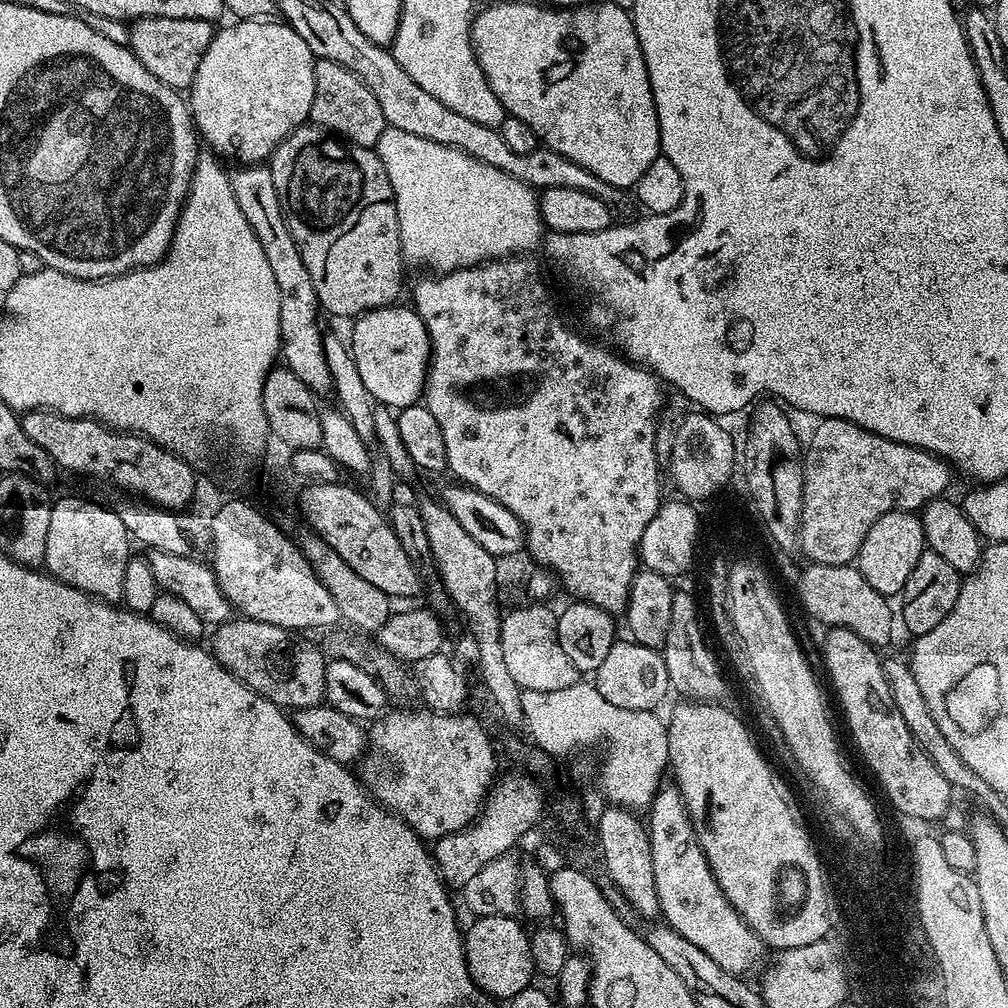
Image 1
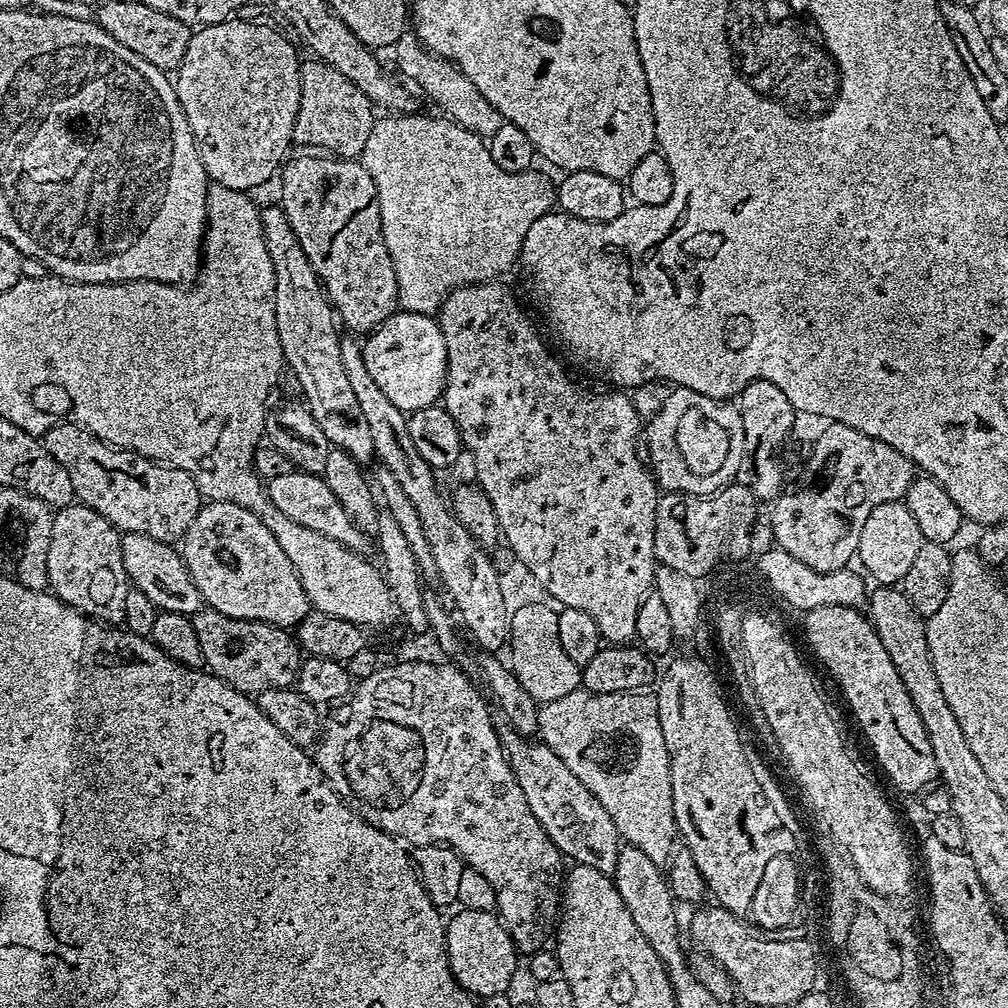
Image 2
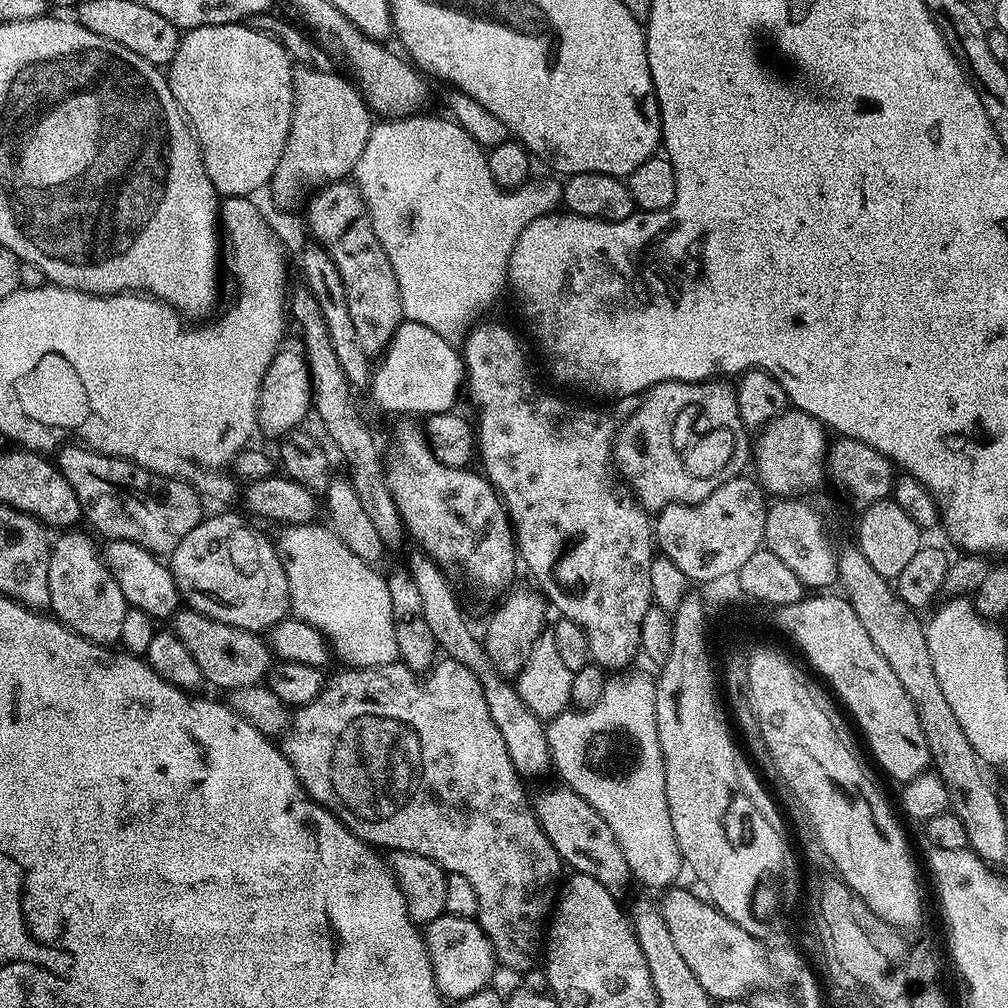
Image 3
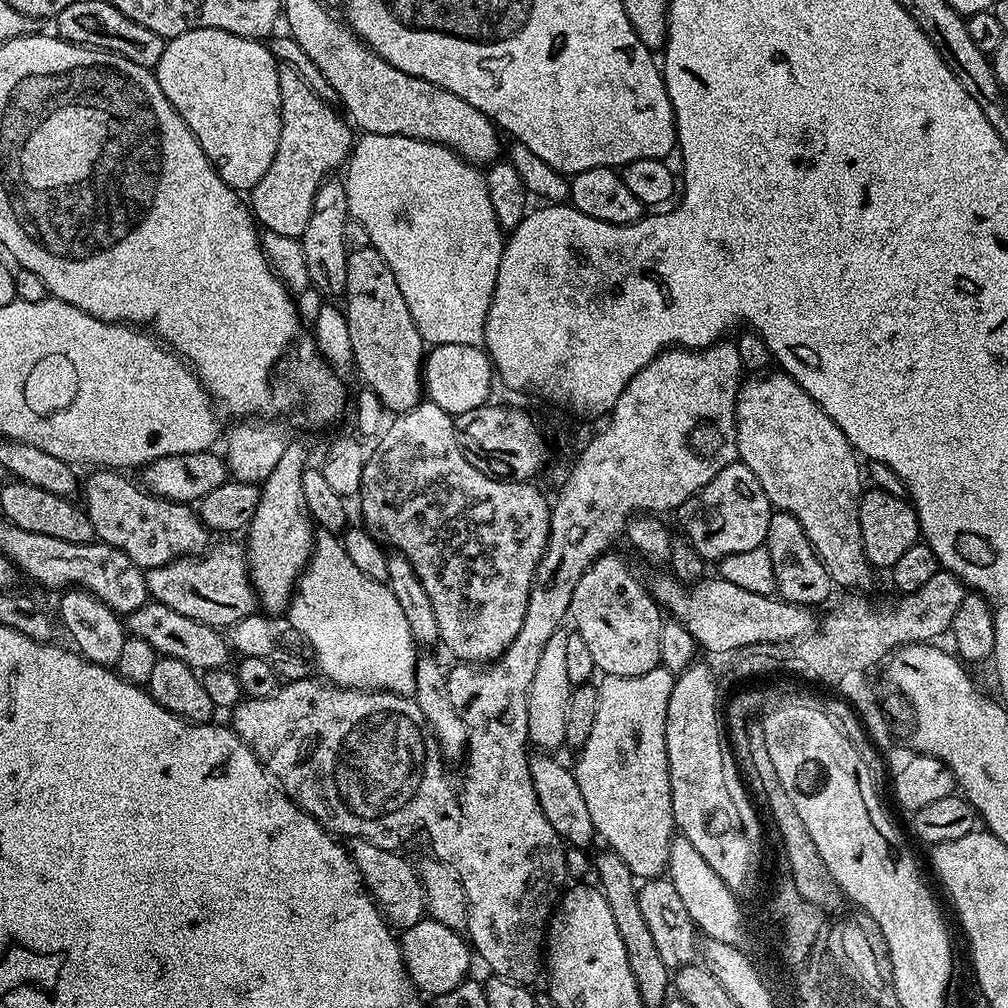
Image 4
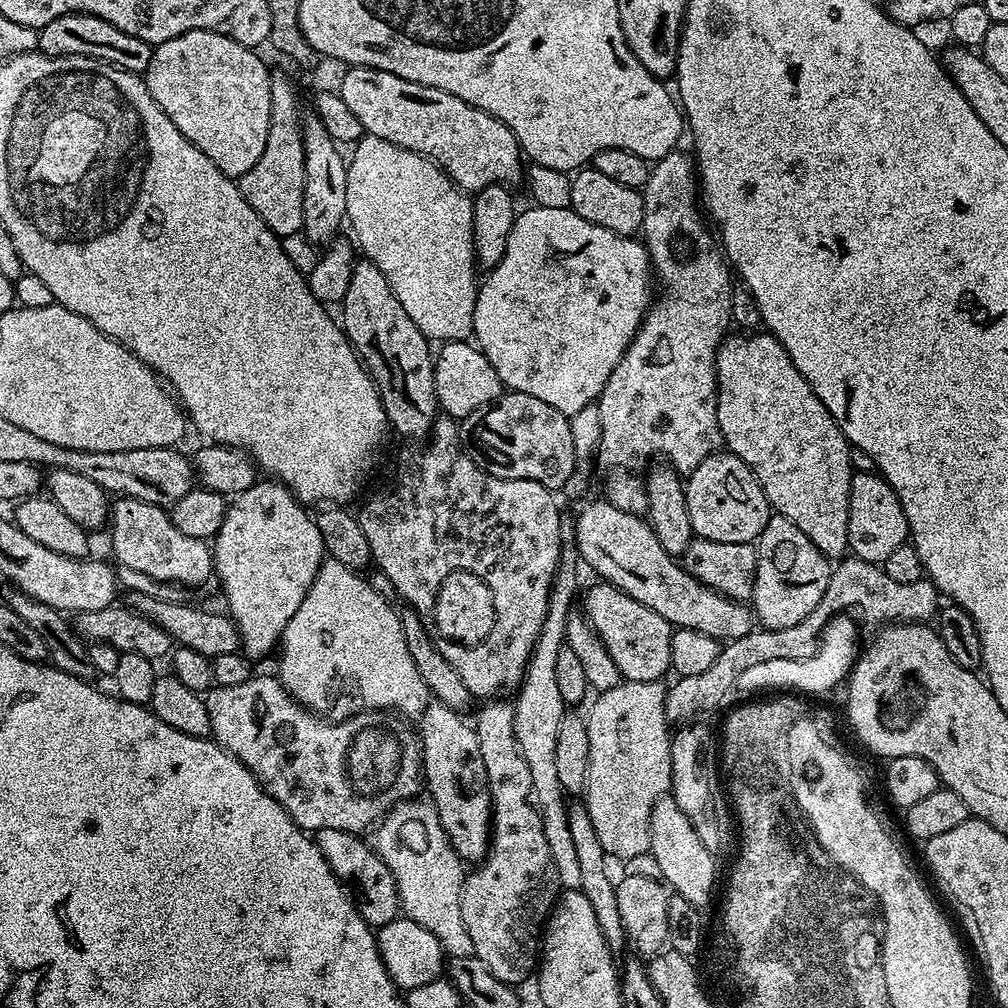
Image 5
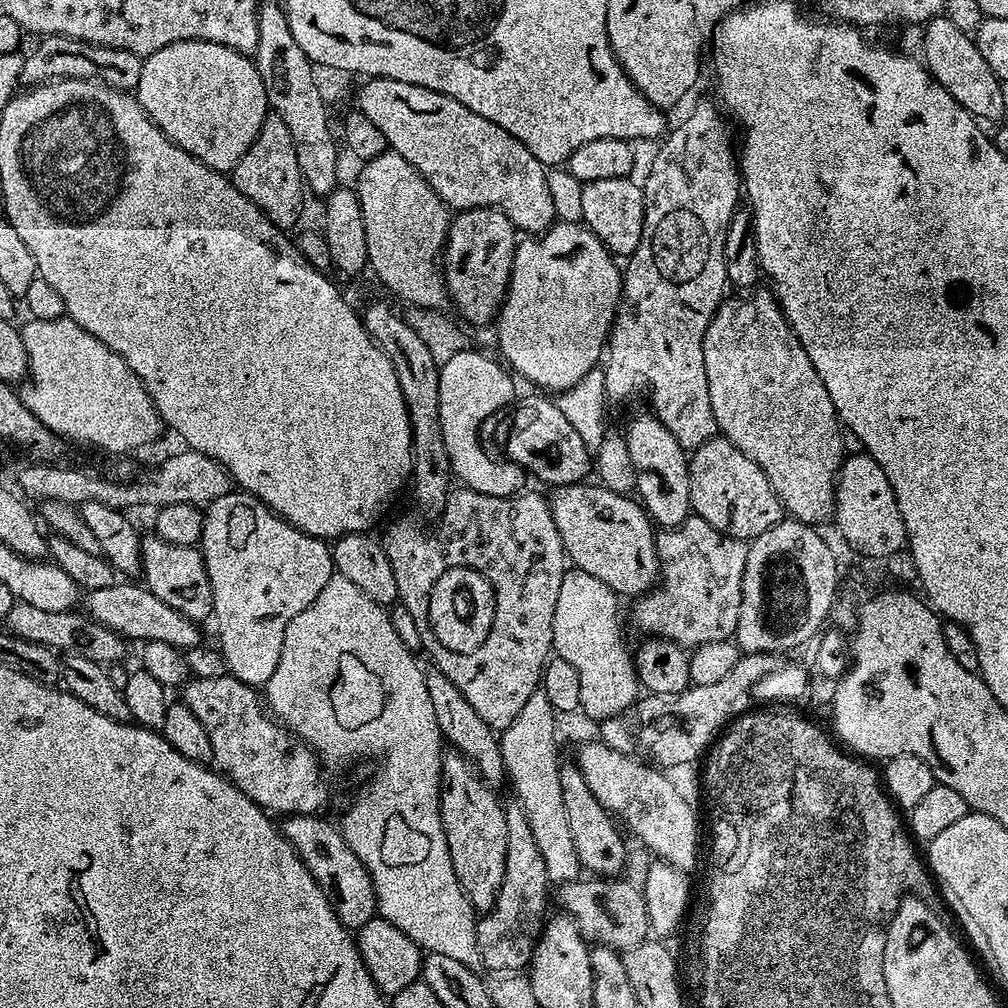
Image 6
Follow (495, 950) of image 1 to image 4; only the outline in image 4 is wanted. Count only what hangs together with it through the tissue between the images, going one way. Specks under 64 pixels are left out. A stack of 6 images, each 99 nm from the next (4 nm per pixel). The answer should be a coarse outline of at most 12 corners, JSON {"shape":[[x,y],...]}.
{"shape":[[425,918],[399,942],[425,997],[469,979],[474,961],[457,929]]}

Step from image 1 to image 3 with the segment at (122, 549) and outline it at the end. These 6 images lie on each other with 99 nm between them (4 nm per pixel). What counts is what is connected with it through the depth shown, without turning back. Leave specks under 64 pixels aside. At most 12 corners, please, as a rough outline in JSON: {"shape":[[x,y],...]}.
{"shape":[[79,531],[49,551],[53,617],[109,647],[128,605]]}

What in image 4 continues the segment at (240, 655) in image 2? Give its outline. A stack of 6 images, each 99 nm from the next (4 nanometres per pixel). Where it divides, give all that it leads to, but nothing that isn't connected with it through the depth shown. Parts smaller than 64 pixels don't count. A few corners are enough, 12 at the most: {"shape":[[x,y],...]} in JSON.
{"shape":[[153,599],[126,632],[195,670],[229,663],[225,633]]}

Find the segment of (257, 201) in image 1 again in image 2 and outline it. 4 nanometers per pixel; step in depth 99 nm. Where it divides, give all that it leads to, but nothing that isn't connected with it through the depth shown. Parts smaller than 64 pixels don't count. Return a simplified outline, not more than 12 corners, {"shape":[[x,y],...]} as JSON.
{"shape":[[261,207],[287,371],[329,445],[376,455],[342,332],[284,209]]}

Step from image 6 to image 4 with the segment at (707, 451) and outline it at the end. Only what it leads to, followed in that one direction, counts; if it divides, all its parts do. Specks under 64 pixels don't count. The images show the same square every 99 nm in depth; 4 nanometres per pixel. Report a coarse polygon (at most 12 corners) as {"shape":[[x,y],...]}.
{"shape":[[737,462],[681,504],[705,561],[761,547],[773,511]]}

